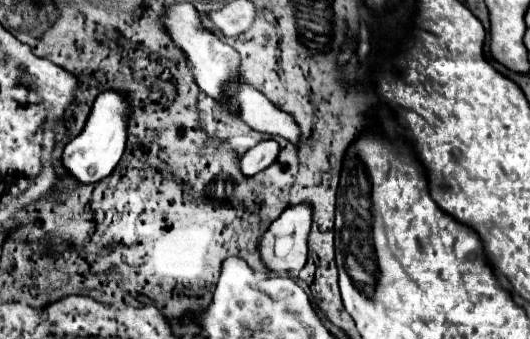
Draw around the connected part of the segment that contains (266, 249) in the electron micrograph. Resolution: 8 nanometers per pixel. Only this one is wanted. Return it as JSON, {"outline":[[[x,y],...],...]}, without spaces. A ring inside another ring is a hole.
{"outline":[[[299,202],[295,206],[287,206],[285,212],[269,226],[265,236],[261,238],[261,258],[273,272],[299,272],[307,262],[307,238],[313,224],[313,206],[309,202]]]}

